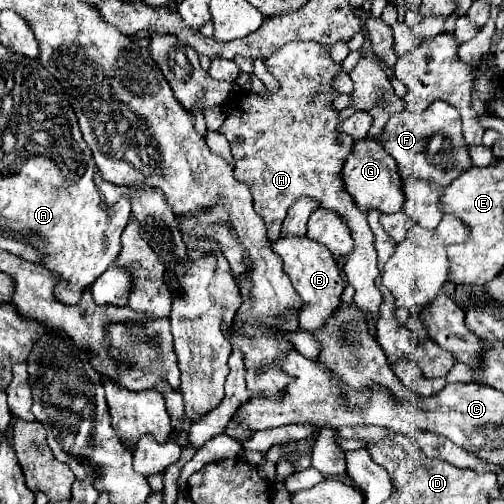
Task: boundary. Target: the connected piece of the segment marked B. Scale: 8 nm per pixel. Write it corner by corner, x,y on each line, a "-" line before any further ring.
292,236
280,238
280,240
272,242
272,250
276,254
280,254
280,258
284,262
284,272
290,276
296,294
306,302
306,308
302,308
302,312
300,312
300,328
306,332
320,330
342,304
340,296
346,286
342,280
342,272
336,266
332,254
328,252
328,248
324,248
322,244
318,244
306,236
304,238
292,238

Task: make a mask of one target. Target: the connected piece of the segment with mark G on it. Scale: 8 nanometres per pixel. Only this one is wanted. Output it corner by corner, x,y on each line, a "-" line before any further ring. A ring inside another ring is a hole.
360,140
354,144
352,154
348,156
344,168
342,168
342,180
348,188
348,194
356,202
356,206
362,212
368,210
380,210
382,214
394,214
402,210
402,180
398,174
398,166
390,154
384,152
378,140

